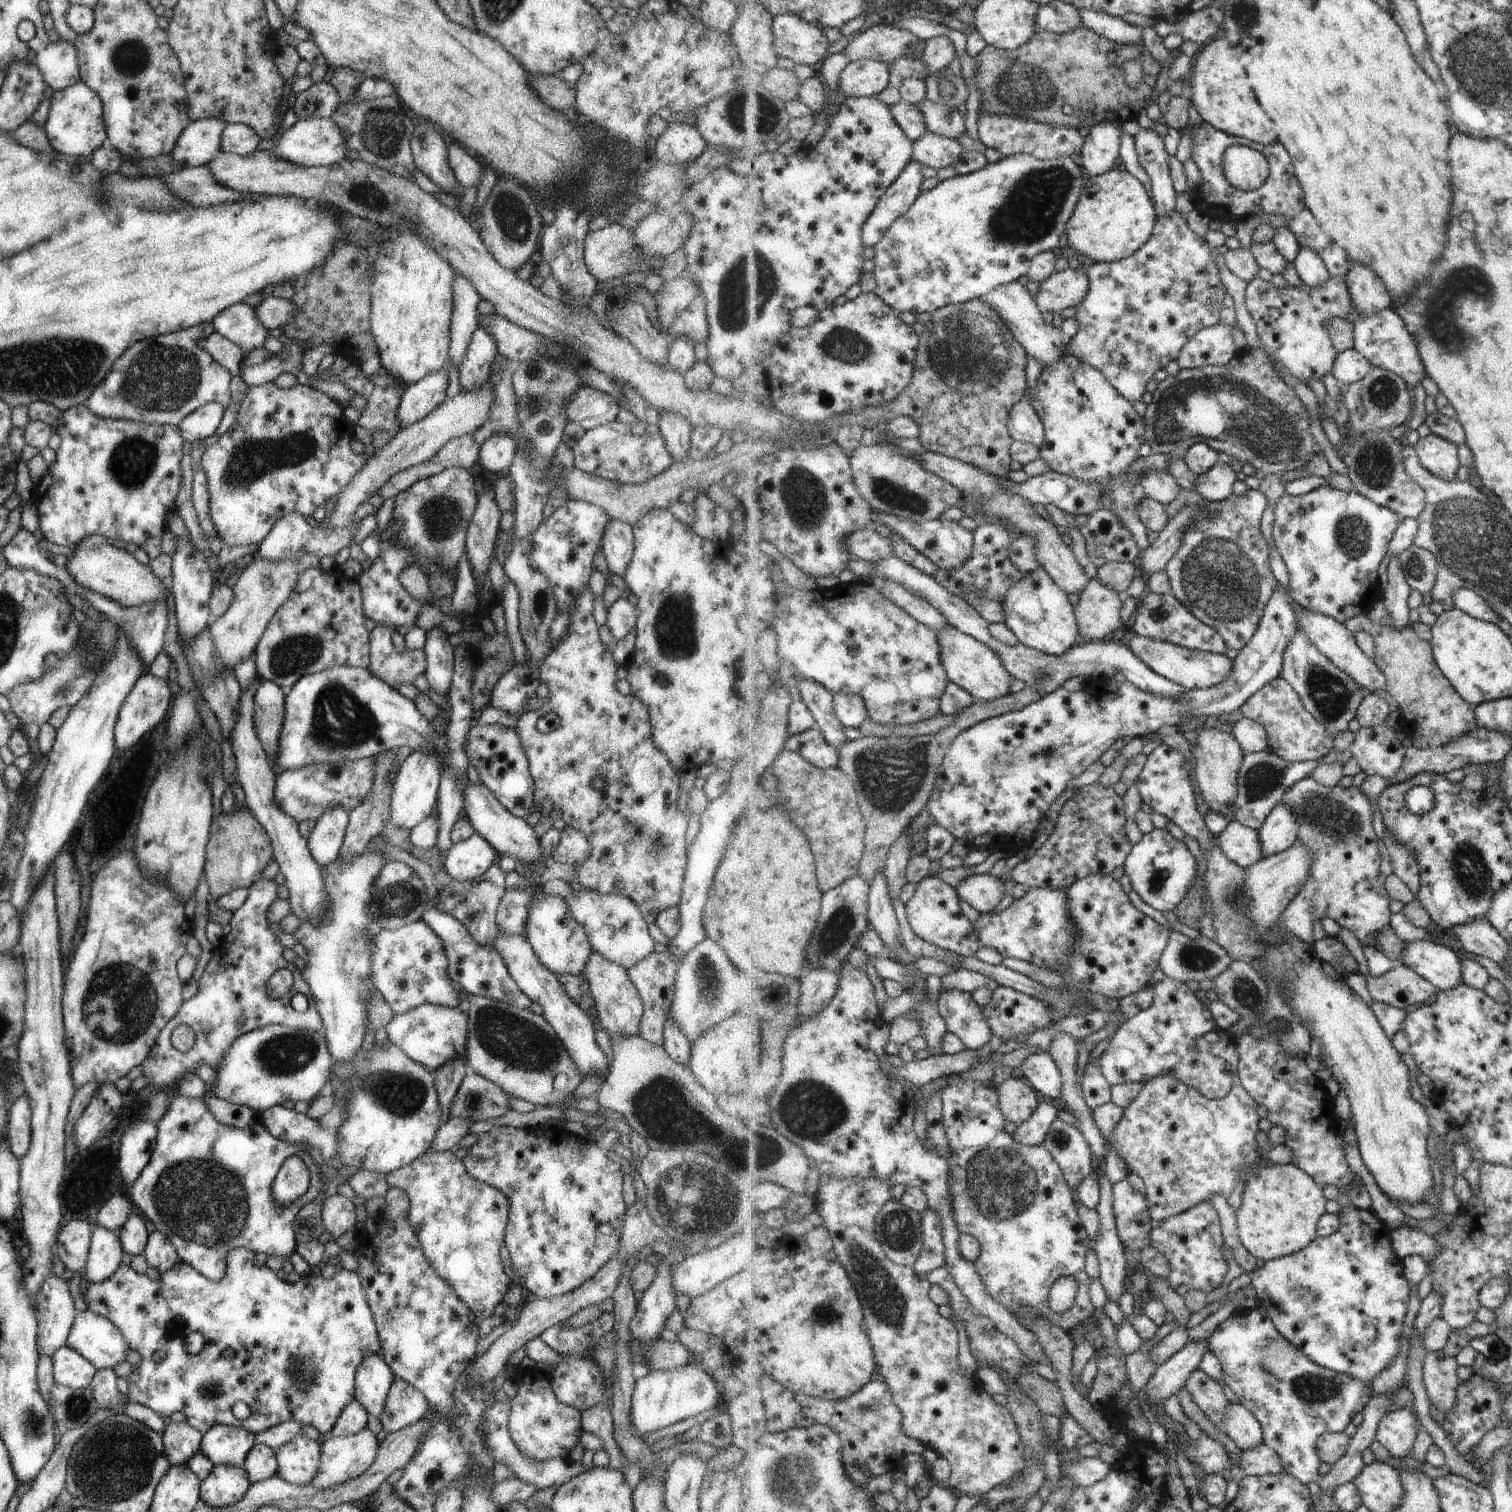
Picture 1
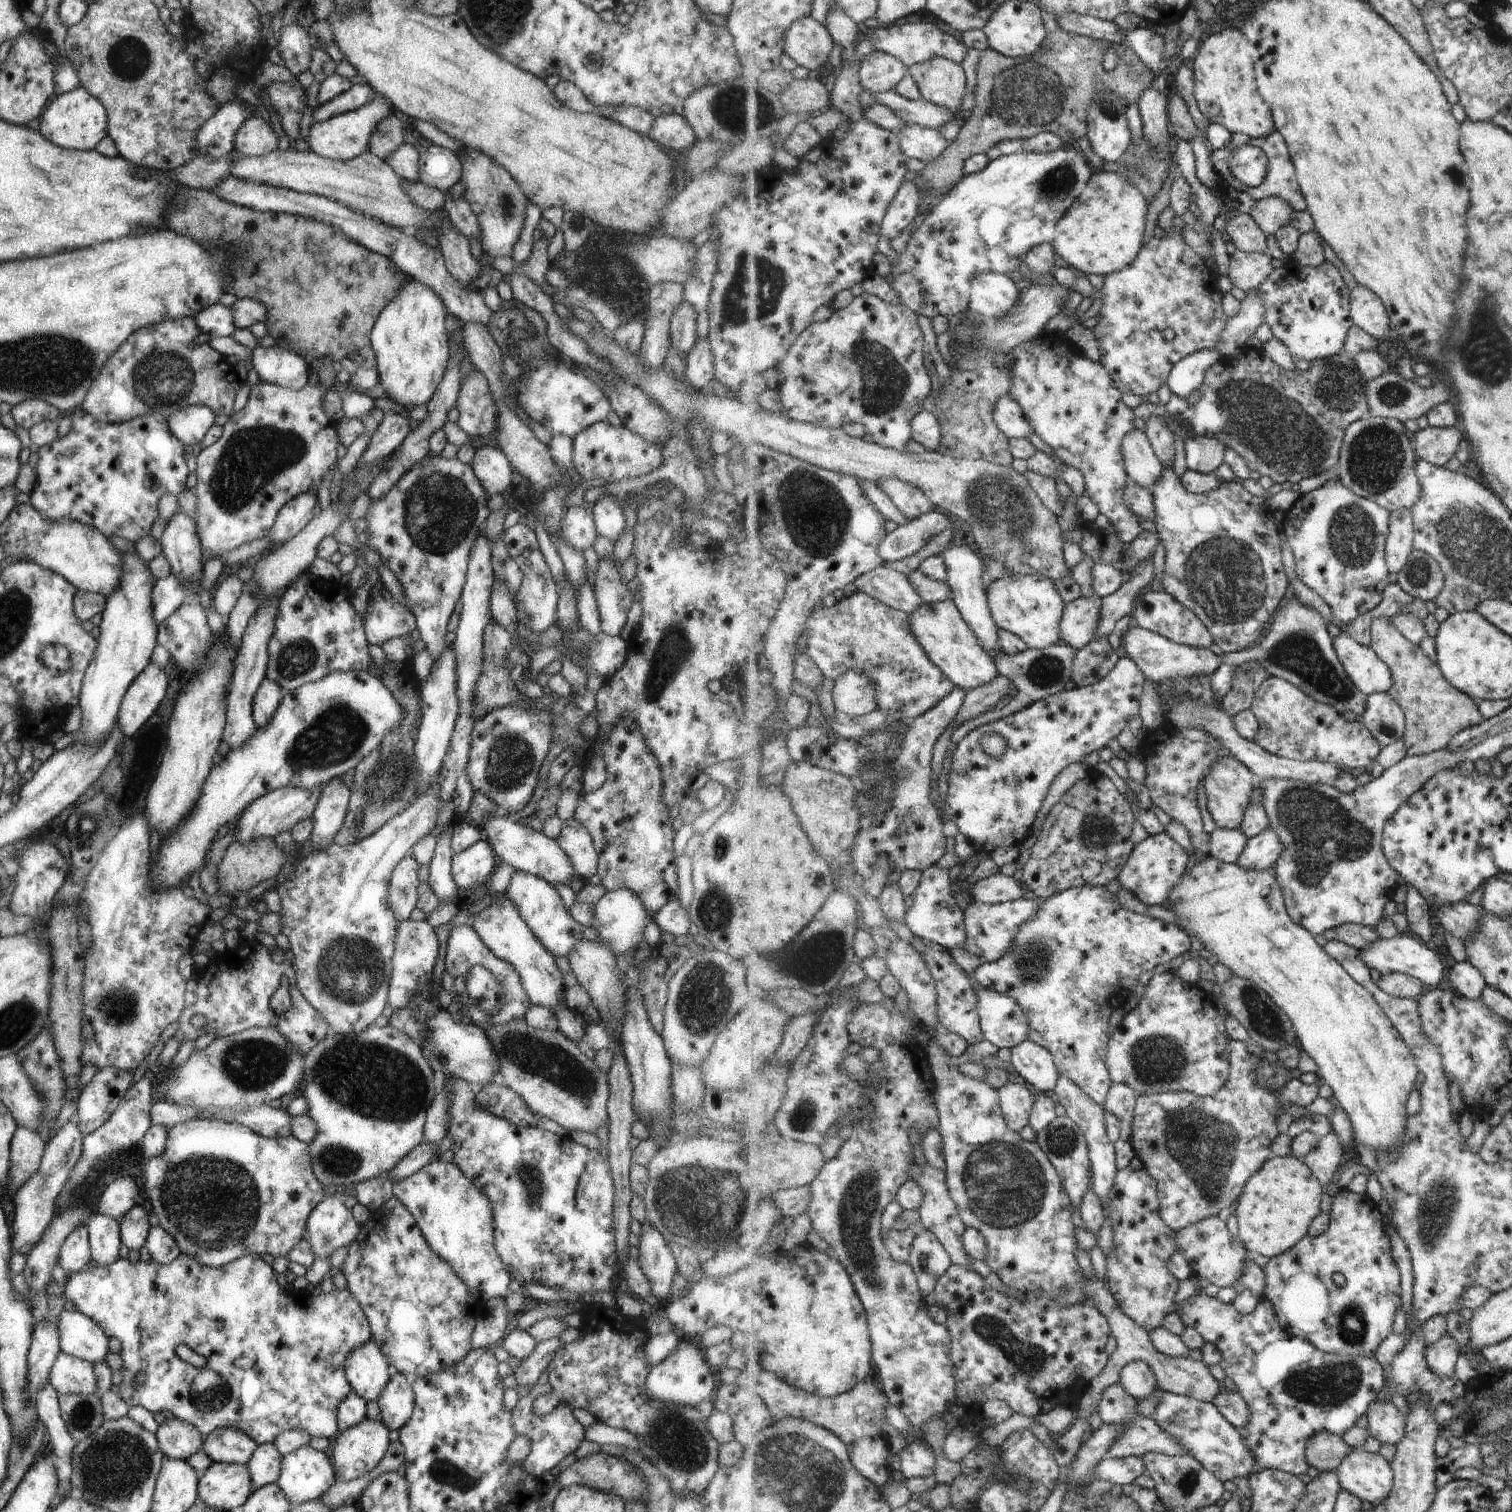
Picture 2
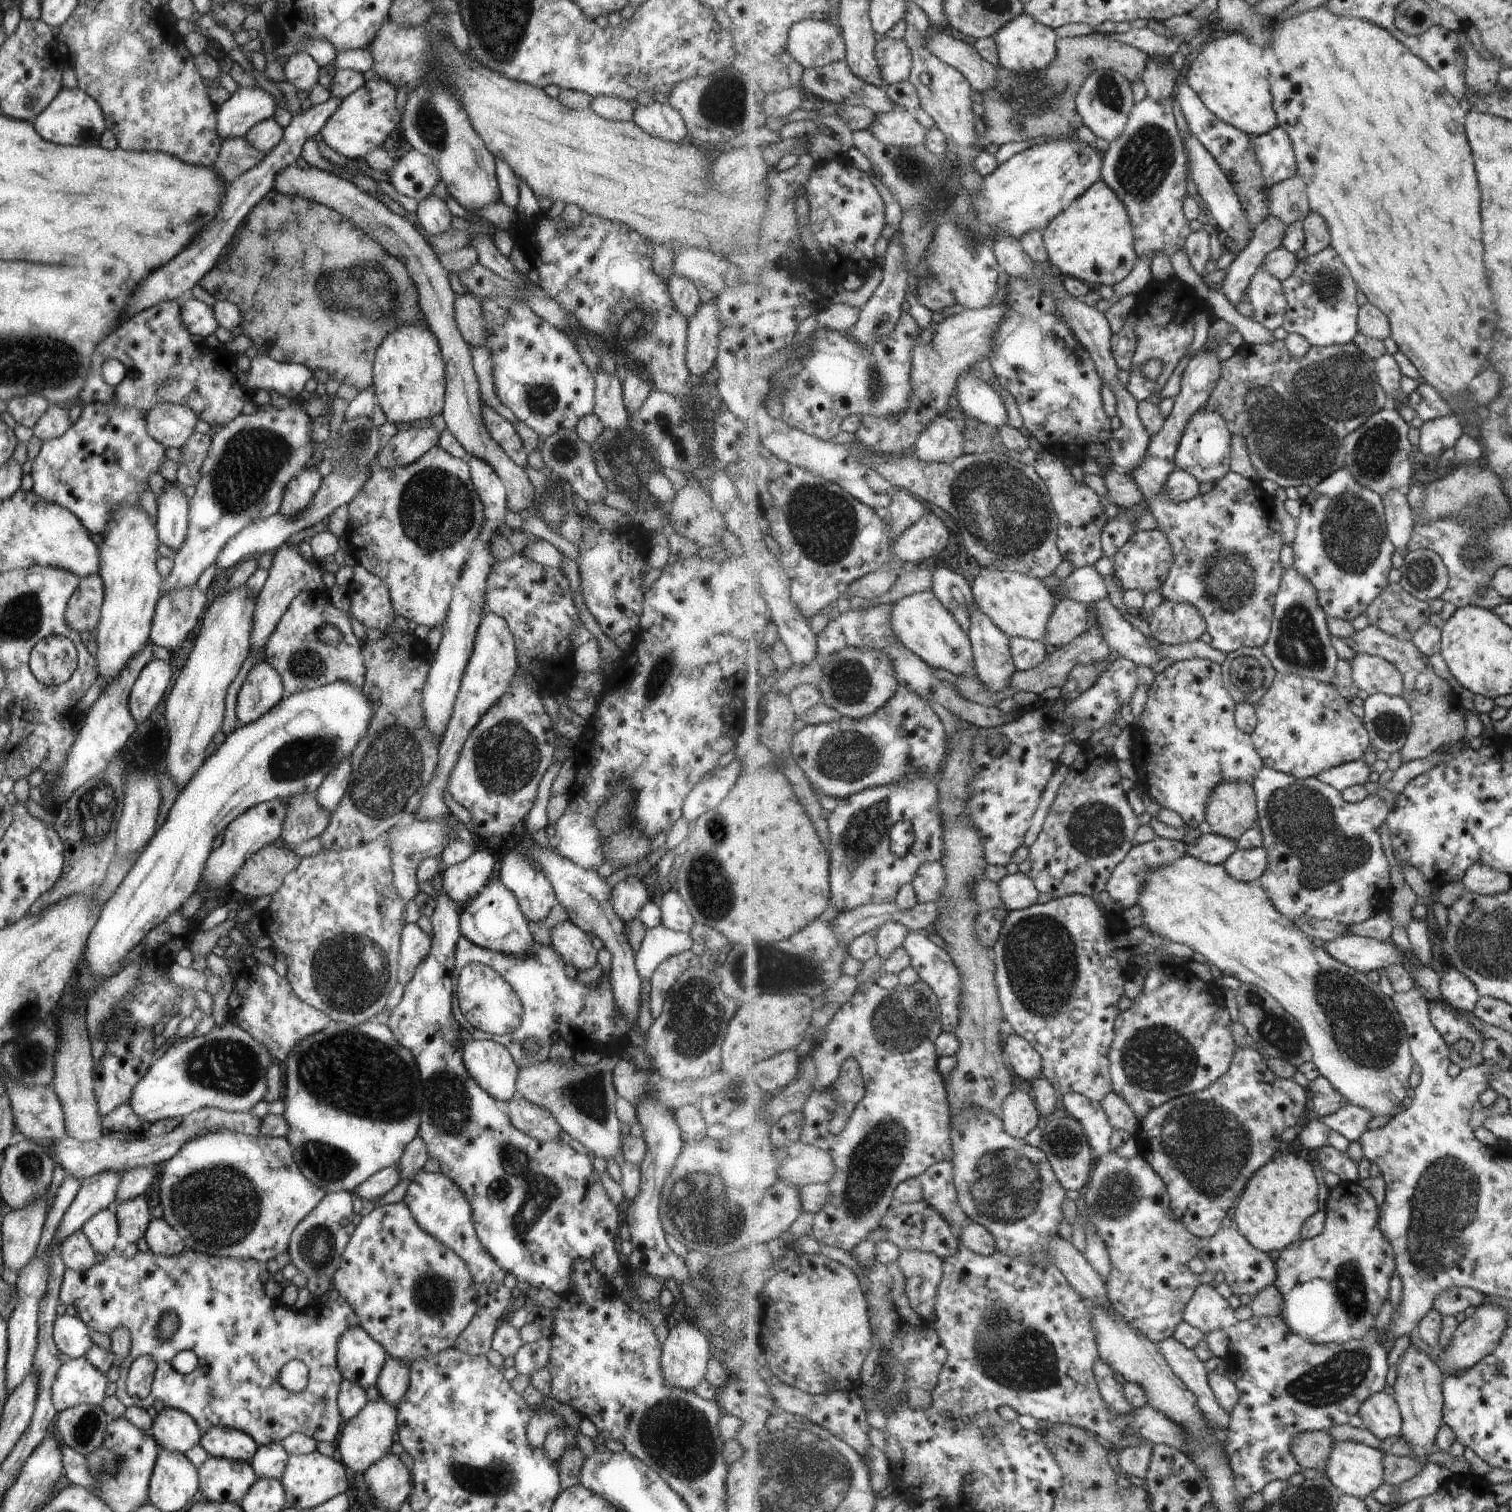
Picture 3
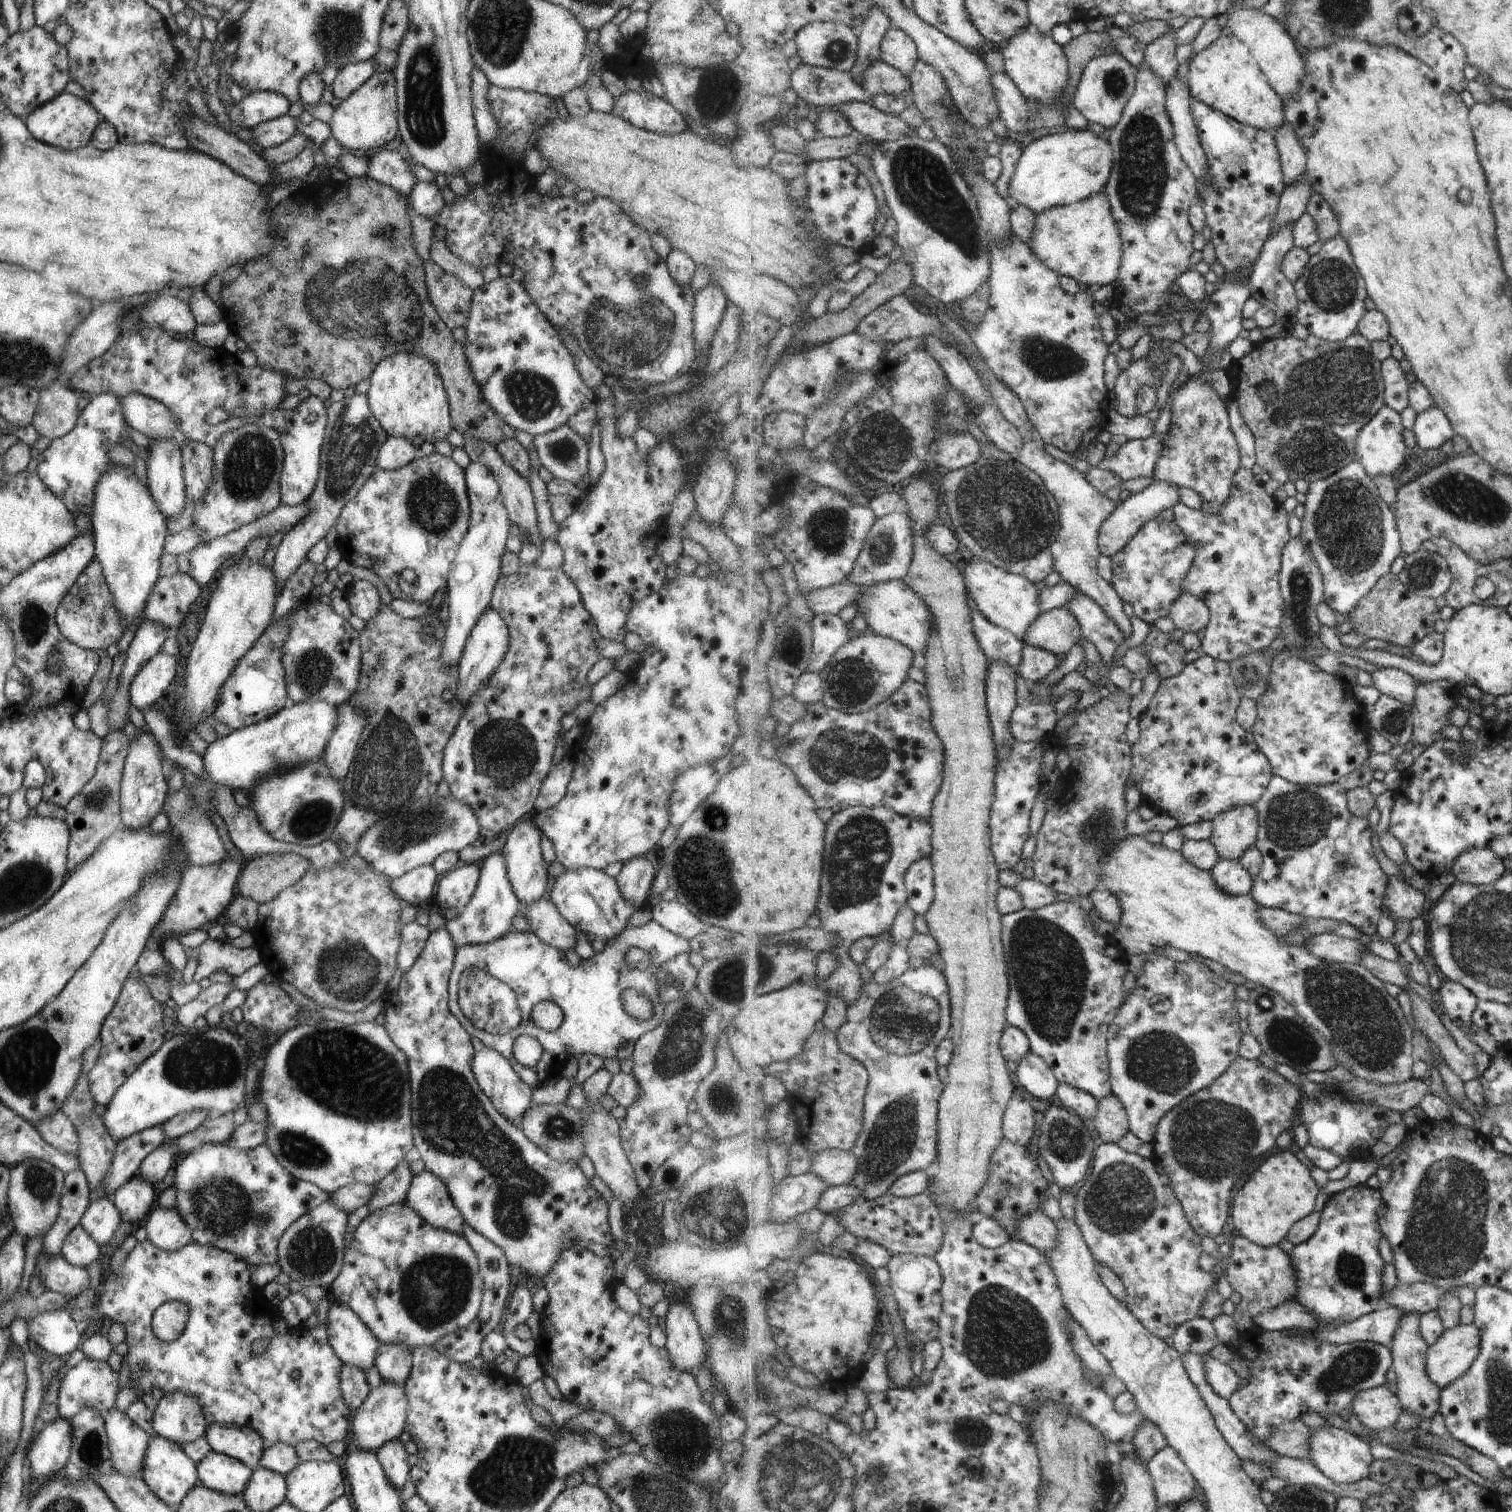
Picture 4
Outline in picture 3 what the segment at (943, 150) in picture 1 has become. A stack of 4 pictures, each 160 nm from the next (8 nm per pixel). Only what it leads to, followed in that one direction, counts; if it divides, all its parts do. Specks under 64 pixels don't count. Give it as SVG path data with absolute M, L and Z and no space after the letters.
M899 107L875 114L869 130L881 142L901 148L925 144L927 134L927 129L917 122L913 113Z

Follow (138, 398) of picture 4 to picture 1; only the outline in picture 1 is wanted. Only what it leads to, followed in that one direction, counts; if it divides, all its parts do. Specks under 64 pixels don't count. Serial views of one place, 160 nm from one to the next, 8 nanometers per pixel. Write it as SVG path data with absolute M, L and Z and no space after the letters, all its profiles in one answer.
M205 403L186 414L177 424L183 441L187 443L212 435L221 420L224 408L219 403Z

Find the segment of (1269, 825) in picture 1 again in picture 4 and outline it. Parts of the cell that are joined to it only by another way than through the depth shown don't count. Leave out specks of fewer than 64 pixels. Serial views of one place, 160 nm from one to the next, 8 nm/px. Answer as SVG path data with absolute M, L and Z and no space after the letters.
M1220 861L1210 870L1213 880L1226 895L1244 897L1251 895L1254 878L1250 870L1239 861Z

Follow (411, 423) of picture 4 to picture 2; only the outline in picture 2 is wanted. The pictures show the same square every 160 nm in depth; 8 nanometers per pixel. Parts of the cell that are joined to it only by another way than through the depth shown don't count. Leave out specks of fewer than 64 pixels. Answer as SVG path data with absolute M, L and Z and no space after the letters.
M408 278L398 293L383 307L370 330L370 343L376 358L378 382L384 388L384 396L402 406L419 406L433 396L435 387L444 375L450 354L447 326L447 310L443 301L429 287Z

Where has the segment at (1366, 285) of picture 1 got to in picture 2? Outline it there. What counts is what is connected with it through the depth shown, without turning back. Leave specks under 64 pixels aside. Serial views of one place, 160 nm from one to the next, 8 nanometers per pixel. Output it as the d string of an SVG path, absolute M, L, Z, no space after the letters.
M1357 284L1352 290L1352 319L1357 327L1378 341L1392 338L1392 324L1381 299L1367 287Z

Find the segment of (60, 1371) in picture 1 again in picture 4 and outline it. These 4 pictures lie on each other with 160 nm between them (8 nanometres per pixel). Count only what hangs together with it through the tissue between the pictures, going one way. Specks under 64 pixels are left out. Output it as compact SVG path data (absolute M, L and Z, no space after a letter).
M83 1359L72 1368L68 1368L57 1392L57 1407L59 1417L70 1419L83 1409L93 1409L100 1414L114 1406L114 1402L120 1387L117 1385L117 1375L106 1361Z

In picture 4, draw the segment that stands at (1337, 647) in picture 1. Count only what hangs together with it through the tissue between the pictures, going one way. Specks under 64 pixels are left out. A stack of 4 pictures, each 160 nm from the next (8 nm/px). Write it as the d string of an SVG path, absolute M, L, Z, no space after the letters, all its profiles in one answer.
M1395 667L1381 668L1369 674L1371 674L1373 686L1379 690L1381 695L1390 696L1413 708L1418 682L1411 674Z

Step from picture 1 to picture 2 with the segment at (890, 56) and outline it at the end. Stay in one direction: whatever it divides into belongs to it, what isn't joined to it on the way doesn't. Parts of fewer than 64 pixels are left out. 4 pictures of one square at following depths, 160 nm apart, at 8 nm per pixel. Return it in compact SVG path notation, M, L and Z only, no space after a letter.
M918 22L900 26L881 27L875 32L863 32L863 37L871 39L875 51L885 51L899 57L907 66L912 67L917 63L924 63L934 58L951 59L957 64L963 64L967 58L967 46L959 42L953 34L948 34L937 28L933 22Z

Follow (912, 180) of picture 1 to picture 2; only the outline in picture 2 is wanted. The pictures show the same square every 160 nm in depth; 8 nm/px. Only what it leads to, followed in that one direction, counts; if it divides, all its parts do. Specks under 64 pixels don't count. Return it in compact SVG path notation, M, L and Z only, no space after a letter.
M905 181L888 208L882 223L881 238L897 238L909 226L918 224L920 213L920 192L914 181Z

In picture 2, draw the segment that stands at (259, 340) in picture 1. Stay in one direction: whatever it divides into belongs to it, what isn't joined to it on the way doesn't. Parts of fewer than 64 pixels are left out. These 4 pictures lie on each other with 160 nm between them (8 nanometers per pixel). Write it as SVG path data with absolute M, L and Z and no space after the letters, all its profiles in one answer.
M213 303L198 310L193 317L201 336L229 336L235 330L231 309L220 303Z

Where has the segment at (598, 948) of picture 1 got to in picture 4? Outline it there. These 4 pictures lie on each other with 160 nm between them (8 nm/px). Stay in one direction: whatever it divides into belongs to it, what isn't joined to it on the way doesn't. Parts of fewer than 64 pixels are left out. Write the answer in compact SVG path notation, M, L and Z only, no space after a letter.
M651 854L635 855L624 861L614 877L619 892L635 908L647 903L647 890L656 874L655 868L651 867L651 861Z

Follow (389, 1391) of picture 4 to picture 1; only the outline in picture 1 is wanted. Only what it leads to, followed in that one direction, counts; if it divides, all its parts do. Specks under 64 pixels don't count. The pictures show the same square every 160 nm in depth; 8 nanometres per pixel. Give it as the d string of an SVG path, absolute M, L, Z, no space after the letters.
M366 1426L350 1435L340 1437L327 1435L320 1442L320 1461L317 1472L307 1485L314 1486L317 1489L324 1489L358 1477L374 1461L379 1446L377 1440L376 1435L371 1433Z

